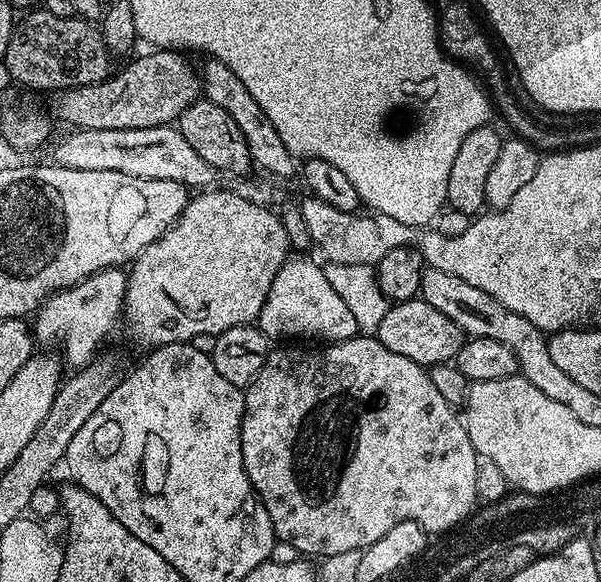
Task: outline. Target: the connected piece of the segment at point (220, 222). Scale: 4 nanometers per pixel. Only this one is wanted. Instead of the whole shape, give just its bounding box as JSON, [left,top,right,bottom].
[122,190,290,349]

